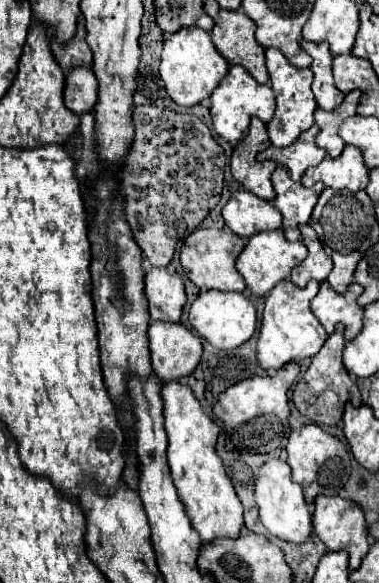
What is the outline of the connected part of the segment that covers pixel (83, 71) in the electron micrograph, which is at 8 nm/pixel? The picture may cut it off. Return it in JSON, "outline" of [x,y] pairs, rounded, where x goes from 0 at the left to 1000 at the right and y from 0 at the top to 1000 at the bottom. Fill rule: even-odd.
{"outline":[[[193,115],[172,125],[172,153],[166,173],[177,187],[214,197],[240,190],[256,173],[256,136],[245,118],[235,115]]]}

